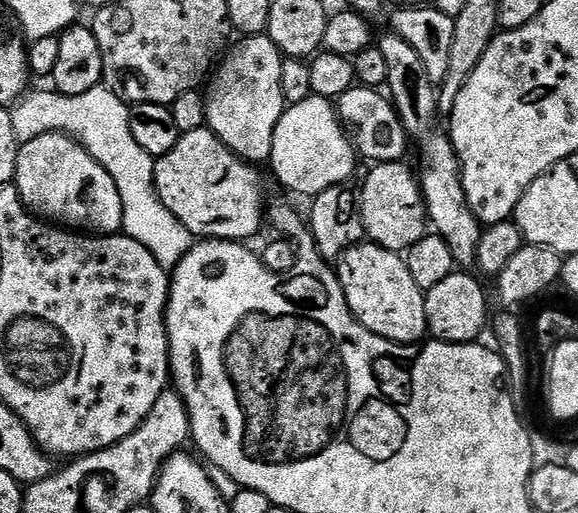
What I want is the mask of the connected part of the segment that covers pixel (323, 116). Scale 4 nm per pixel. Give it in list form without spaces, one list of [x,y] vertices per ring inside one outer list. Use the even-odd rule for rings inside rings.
[[[311,97],[288,106],[274,128],[270,167],[276,178],[296,194],[315,196],[326,188],[349,181],[356,170],[358,155],[352,141],[340,127],[336,107],[327,98]]]

